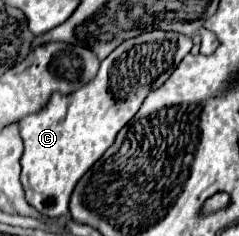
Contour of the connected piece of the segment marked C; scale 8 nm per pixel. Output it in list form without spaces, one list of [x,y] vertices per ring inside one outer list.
[[[154,30],[122,42],[102,60],[98,74],[74,94],[52,94],[48,108],[20,120],[24,140],[22,184],[26,200],[50,218],[68,216],[68,198],[76,182],[114,144],[120,128],[138,112],[148,92],[162,86],[182,58],[192,50],[192,40],[178,32]]]

